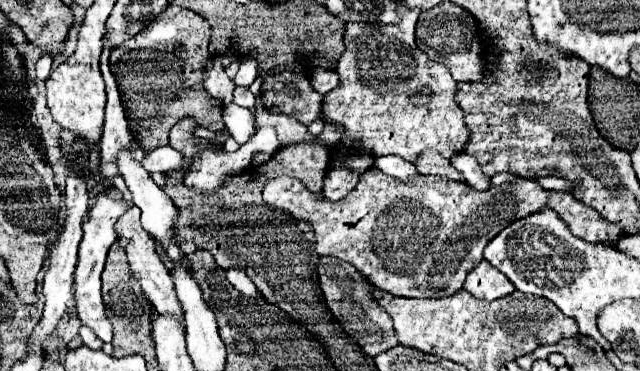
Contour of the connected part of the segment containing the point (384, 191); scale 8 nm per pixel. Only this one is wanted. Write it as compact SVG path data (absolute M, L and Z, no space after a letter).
M369 168L359 176L359 184L337 202L327 200L325 196L315 196L309 192L297 178L279 176L265 184L263 200L279 210L293 214L295 220L305 220L311 224L315 234L315 252L319 256L335 256L353 264L371 284L377 288L403 298L445 298L463 288L467 274L483 260L483 248L493 240L503 228L515 220L527 218L543 208L553 210L571 230L573 236L583 238L585 242L603 242L621 238L621 232L613 224L605 224L593 208L585 208L571 192L545 190L535 180L517 178L515 182L505 182L501 186L491 186L485 192L479 192L463 182L455 182L443 176L417 176L411 180L397 180L383 174L379 168Z

